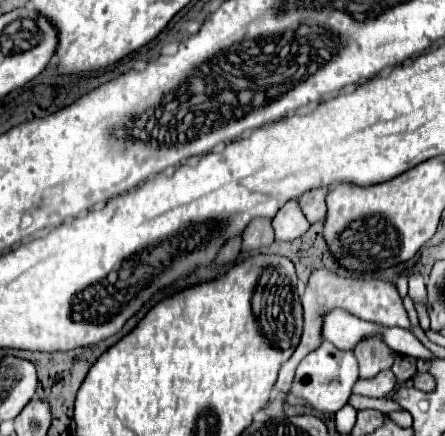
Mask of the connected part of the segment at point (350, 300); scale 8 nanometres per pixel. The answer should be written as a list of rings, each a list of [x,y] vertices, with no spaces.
[[[337,266],[337,270],[331,268],[317,268],[311,272],[309,276],[309,284],[305,288],[303,294],[303,310],[305,310],[305,330],[301,336],[299,346],[295,348],[293,356],[281,366],[279,370],[279,378],[277,378],[277,390],[281,390],[283,394],[289,392],[295,370],[299,366],[299,362],[315,348],[321,344],[321,336],[319,336],[319,328],[321,328],[321,314],[331,310],[331,308],[343,308],[355,316],[359,316],[361,320],[369,320],[369,322],[377,322],[381,326],[399,326],[399,328],[407,328],[411,330],[411,322],[407,318],[407,310],[403,308],[401,296],[397,294],[395,284],[385,282],[385,280],[375,280],[375,278],[355,278],[349,272],[345,272],[341,266]]]

